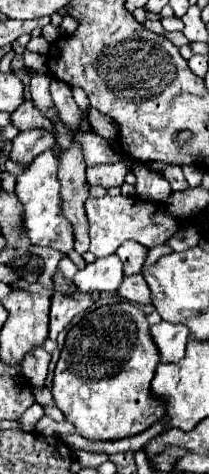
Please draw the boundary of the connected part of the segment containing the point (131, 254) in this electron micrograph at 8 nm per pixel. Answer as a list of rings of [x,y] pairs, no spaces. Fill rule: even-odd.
[[[128,240],[128,242],[124,242],[124,244],[116,250],[116,254],[118,254],[118,256],[122,258],[122,262],[124,262],[124,274],[130,276],[130,274],[142,272],[144,260],[146,260],[146,256],[148,256],[148,248],[142,246],[142,244],[138,244],[136,240]]]

